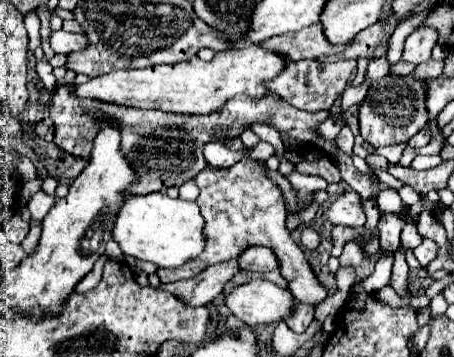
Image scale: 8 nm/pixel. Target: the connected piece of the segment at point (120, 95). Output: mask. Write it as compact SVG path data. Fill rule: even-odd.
M242 44L238 48L218 52L210 62L192 56L190 60L152 66L142 70L116 70L98 78L90 78L86 84L74 86L74 92L84 98L96 98L120 106L130 108L152 108L164 112L180 112L180 114L212 114L220 110L230 98L244 94L254 100L262 100L272 92L266 88L266 80L276 78L288 60L280 56L280 52L272 52L262 48L260 44Z

